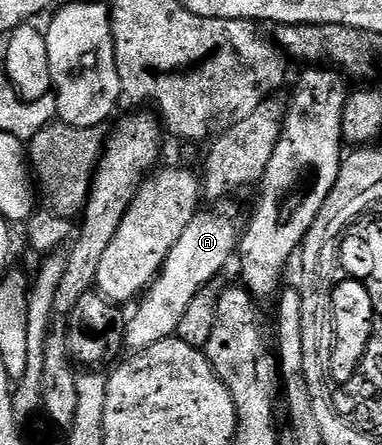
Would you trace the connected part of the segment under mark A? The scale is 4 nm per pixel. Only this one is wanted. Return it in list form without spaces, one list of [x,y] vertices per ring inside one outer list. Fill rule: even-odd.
[[[203,211],[196,215],[189,227],[185,227],[181,239],[177,239],[173,251],[169,251],[158,277],[151,282],[141,300],[134,306],[135,314],[131,313],[127,322],[126,348],[131,348],[131,351],[148,349],[153,347],[153,343],[176,336],[182,316],[194,297],[211,280],[218,278],[230,261],[232,264],[240,236],[241,225],[227,213]]]

